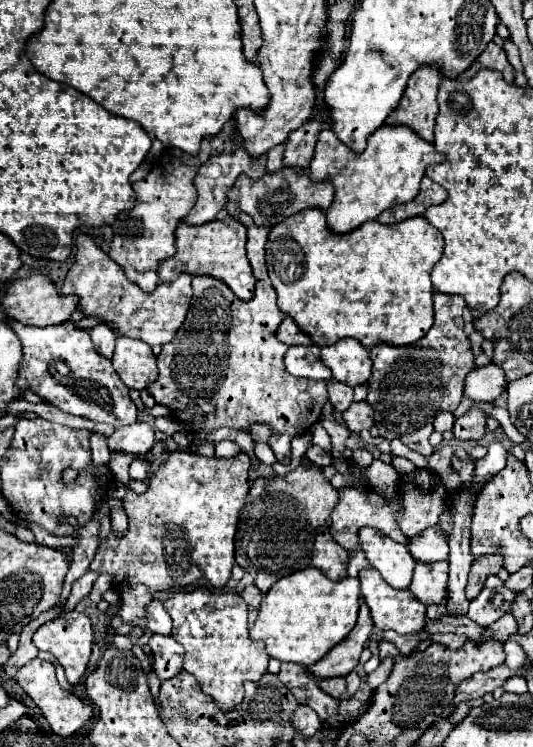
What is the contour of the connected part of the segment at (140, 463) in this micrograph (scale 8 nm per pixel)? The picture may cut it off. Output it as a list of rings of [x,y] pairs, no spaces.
[[[134,458],[132,464],[130,464],[130,468],[128,468],[128,474],[130,474],[132,480],[146,480],[148,470],[150,470],[150,464],[146,460]]]

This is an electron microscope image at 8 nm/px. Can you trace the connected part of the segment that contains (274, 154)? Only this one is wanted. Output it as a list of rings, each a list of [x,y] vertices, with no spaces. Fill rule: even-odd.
[[[280,144],[268,152],[268,162],[266,162],[268,172],[278,172],[282,168],[282,154],[284,154],[284,144]]]

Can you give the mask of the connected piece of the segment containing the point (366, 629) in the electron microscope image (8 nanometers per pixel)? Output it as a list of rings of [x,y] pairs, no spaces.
[[[360,600],[360,614],[358,614],[356,628],[348,634],[348,638],[344,638],[336,648],[332,648],[328,656],[324,656],[320,662],[306,668],[306,672],[312,674],[316,680],[346,676],[356,668],[372,628],[374,624],[372,624],[372,616],[368,616],[368,606],[364,604],[364,600]]]

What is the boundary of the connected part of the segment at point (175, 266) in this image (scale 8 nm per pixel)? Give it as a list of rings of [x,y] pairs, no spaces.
[[[226,216],[202,226],[188,226],[182,222],[176,230],[176,248],[176,258],[172,256],[160,264],[160,282],[172,282],[184,272],[192,276],[210,276],[224,282],[240,300],[252,300],[256,280],[246,258],[246,228],[236,218]]]

